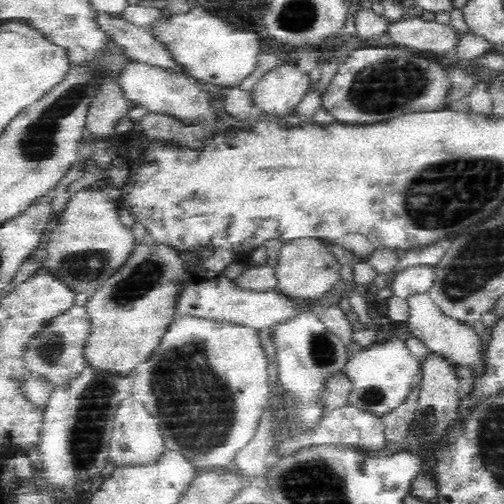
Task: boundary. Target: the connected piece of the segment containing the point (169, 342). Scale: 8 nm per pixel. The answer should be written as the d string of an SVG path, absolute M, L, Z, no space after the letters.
M192 315L179 316L167 328L166 334L161 338L160 344L148 360L142 361L135 370L133 396L148 409L152 416L156 416L160 431L165 440L165 448L184 453L199 466L199 469L226 468L235 458L235 454L246 446L255 434L256 425L264 406L268 404L270 396L270 380L268 380L268 359L264 348L260 345L259 330L246 325L234 324L230 321L210 319L210 317L197 317Z

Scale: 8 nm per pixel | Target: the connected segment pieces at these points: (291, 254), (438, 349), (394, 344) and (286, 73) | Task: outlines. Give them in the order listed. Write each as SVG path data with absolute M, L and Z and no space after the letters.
M304 237L284 242L275 266L278 280L276 290L295 299L316 300L341 279L340 266L336 255L319 238Z
M418 294L407 298L409 318L406 323L409 332L418 338L434 355L441 356L446 362L456 367L471 370L474 381L486 372L486 346L473 325L464 323L453 316L448 316L427 294Z
M392 336L371 344L367 349L355 349L342 371L351 384L347 406L367 410L381 417L402 404L403 398L408 396L411 386L421 374L421 364L406 347L405 341Z
M285 62L278 68L272 68L266 76L256 81L251 90L256 111L284 119L294 113L294 108L311 89L310 84L309 74L300 72L298 66Z

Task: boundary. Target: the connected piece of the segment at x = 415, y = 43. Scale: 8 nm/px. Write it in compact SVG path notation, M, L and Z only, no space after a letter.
M413 15L390 23L385 35L394 46L411 48L415 51L428 51L439 56L453 50L460 36L450 24L426 22Z

